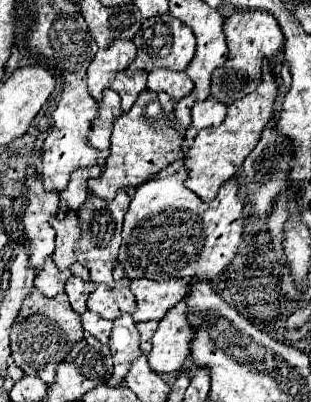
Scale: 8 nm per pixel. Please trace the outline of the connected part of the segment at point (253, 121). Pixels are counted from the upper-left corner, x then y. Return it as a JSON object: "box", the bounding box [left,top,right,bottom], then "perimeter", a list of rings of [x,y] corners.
{"box":[183,63,279,201],"perimeter":[[[265,63],[259,87],[253,93],[245,95],[243,99],[233,101],[229,105],[227,117],[223,119],[221,125],[207,127],[207,129],[201,129],[197,133],[197,137],[193,141],[193,147],[187,151],[183,163],[187,167],[187,181],[185,181],[185,185],[201,201],[215,199],[219,187],[239,173],[245,157],[257,145],[257,141],[261,137],[261,131],[275,117],[275,97],[277,95],[279,95],[279,87],[277,87],[275,75],[271,73],[271,67]]]}

